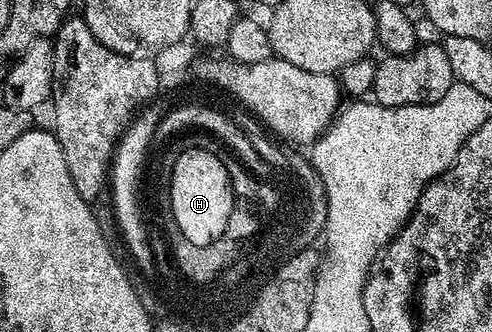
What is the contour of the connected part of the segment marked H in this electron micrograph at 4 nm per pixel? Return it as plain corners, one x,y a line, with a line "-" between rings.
194,148
174,166
174,220
180,221
182,236
192,238
192,242
203,244
213,238
223,228
228,215
228,190
231,180
225,175
223,164
212,152
199,154

